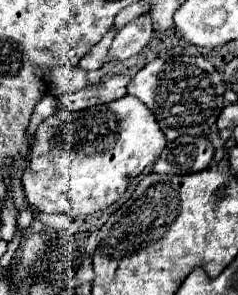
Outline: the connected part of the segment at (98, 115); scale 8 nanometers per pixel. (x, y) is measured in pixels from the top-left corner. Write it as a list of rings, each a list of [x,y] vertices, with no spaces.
[[[126,95],[106,105],[98,105],[96,109],[88,109],[84,113],[68,113],[58,109],[38,125],[30,165],[22,175],[26,199],[30,205],[36,207],[36,211],[64,213],[72,219],[104,211],[120,199],[120,195],[128,189],[134,177],[138,177],[148,165],[154,165],[164,147],[166,137],[156,123],[152,111],[144,107],[144,103],[134,95]]]

